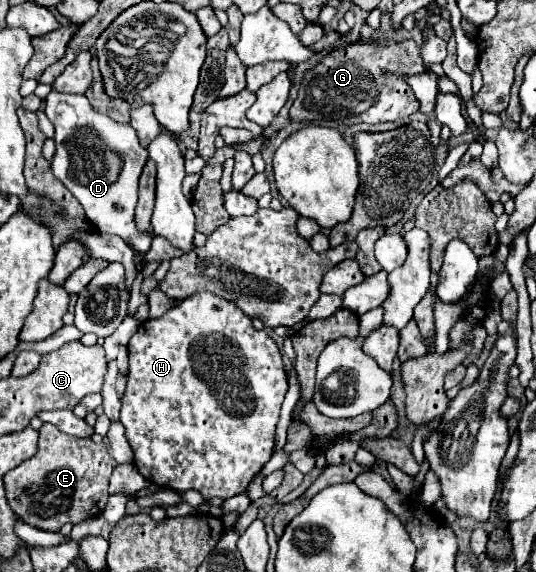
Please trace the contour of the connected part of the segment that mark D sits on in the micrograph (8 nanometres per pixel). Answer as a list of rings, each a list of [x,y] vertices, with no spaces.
[[[52,90],[46,96],[44,112],[56,128],[56,136],[54,136],[56,154],[52,160],[54,176],[74,194],[74,198],[78,198],[78,202],[82,204],[82,208],[86,212],[86,218],[90,222],[94,222],[100,232],[116,234],[116,236],[124,238],[136,252],[144,254],[150,248],[152,234],[140,232],[136,228],[134,206],[138,200],[138,176],[140,176],[140,172],[148,160],[148,150],[140,146],[136,130],[130,124],[120,124],[120,122],[114,122],[110,116],[98,114],[90,106],[88,98],[80,96],[80,94],[60,94],[60,92]]]

